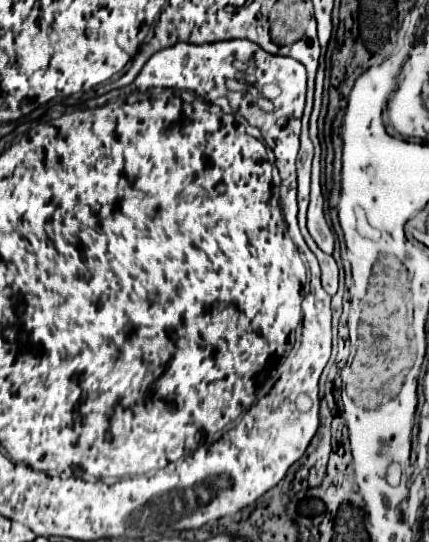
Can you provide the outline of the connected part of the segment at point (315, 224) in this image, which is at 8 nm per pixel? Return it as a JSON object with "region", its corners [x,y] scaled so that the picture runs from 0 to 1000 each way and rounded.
{"region":[[[727,317],[727,354],[723,354],[723,380],[718,380],[718,428],[751,465],[774,469],[779,432],[760,413],[751,380],[755,380],[755,362],[751,362],[751,343],[746,343],[746,321]]]}

